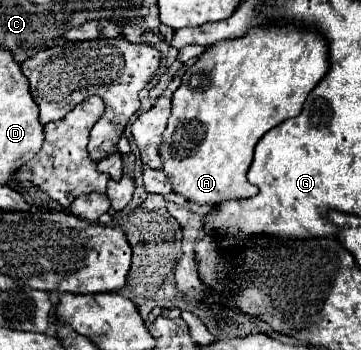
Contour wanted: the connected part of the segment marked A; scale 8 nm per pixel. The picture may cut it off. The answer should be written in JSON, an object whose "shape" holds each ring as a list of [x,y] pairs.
{"shape":[[[297,26],[255,28],[243,38],[223,40],[207,48],[199,60],[185,70],[181,86],[173,94],[171,116],[159,146],[163,172],[167,174],[173,192],[181,194],[189,202],[209,206],[255,196],[259,188],[247,182],[247,170],[253,160],[255,144],[273,126],[301,112],[307,94],[325,76],[327,68],[325,40],[315,30]]]}

